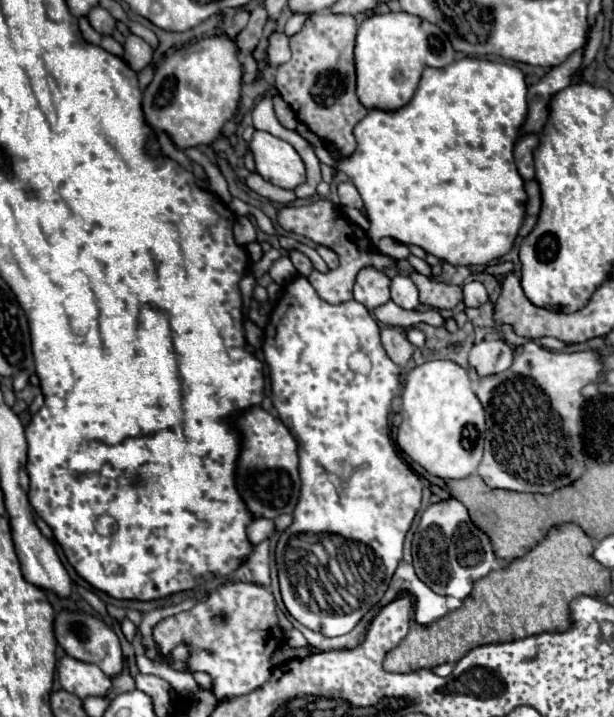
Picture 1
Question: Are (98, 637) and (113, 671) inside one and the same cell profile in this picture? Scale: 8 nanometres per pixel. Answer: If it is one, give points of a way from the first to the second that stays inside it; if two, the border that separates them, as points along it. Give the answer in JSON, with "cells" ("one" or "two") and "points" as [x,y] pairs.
{"cells":"one","points":[[114,646]]}

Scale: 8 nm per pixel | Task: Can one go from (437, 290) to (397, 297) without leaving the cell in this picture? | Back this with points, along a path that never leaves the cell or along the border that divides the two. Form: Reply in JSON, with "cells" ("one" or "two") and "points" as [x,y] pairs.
{"cells":"two","points":[[409,275],[412,278],[412,281],[414,281],[414,283],[418,286],[422,306]]}

